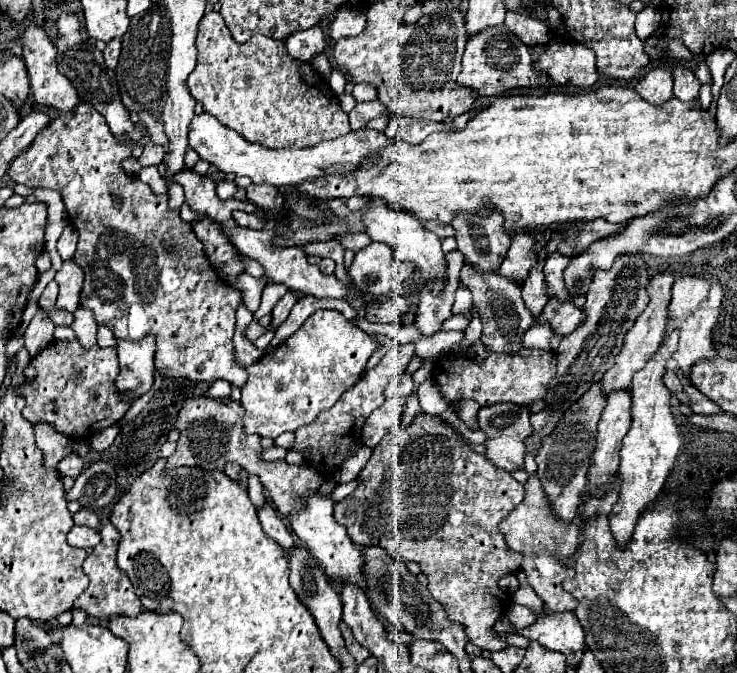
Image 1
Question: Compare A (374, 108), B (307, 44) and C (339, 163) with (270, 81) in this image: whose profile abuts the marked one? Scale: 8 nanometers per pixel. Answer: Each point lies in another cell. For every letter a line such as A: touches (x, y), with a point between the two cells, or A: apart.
A: touches (349, 122)
B: touches (293, 57)
C: touches (263, 143)

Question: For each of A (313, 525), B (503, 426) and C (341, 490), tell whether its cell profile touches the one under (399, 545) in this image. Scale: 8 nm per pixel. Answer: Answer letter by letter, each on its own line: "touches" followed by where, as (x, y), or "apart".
A: touches (343, 527)
B: touches (495, 465)
C: touches (350, 493)

